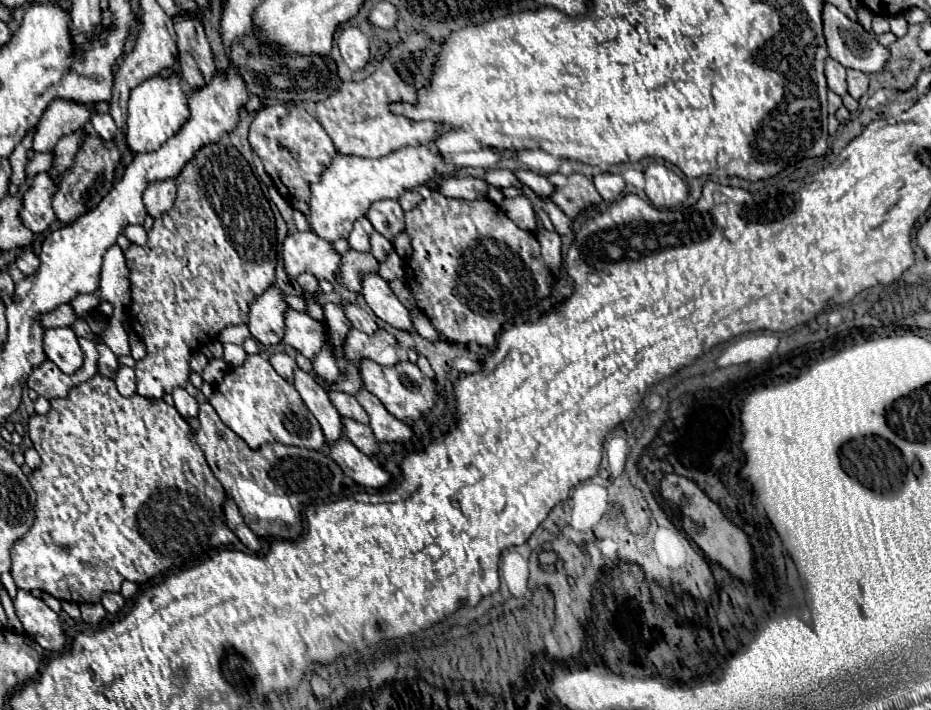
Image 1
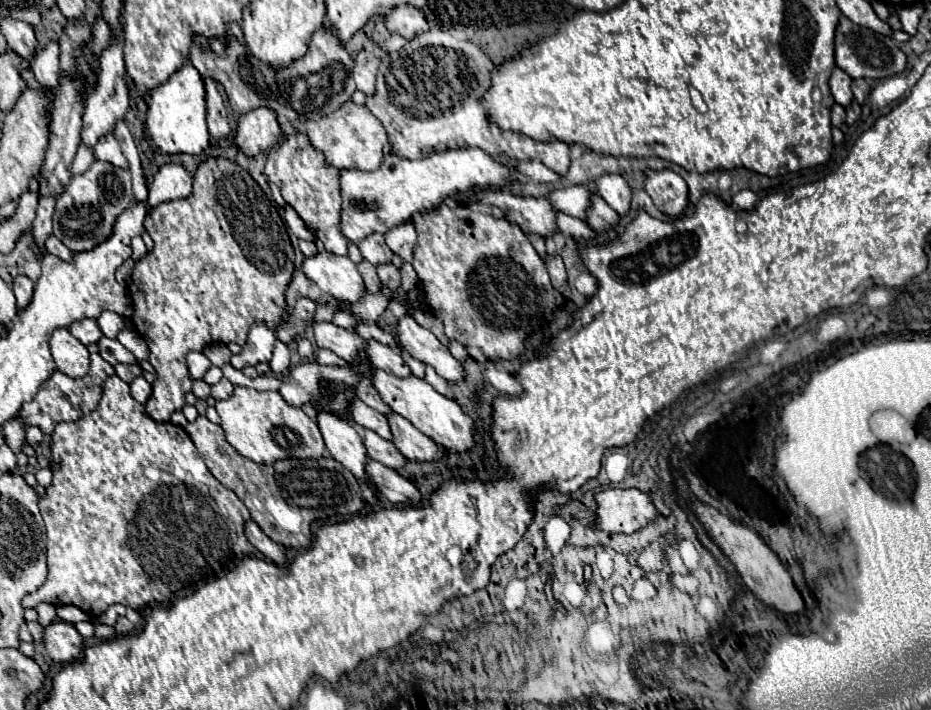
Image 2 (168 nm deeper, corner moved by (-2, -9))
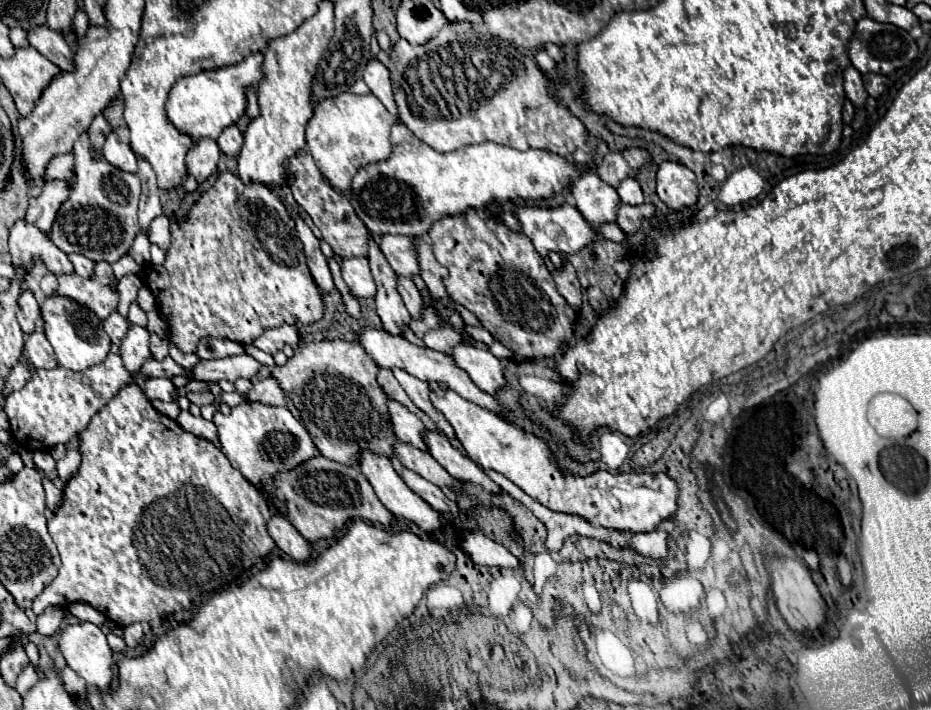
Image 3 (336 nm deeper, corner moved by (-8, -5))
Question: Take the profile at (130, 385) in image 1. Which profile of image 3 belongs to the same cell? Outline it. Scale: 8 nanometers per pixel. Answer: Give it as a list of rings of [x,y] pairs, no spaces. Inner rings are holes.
[[[148,379],[144,393],[150,401],[154,401],[154,399],[170,401],[170,399],[174,399],[174,385],[170,379]]]

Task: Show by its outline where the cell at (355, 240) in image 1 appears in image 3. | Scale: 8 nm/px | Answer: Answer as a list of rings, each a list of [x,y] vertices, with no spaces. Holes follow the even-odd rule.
[[[384,235],[380,241],[380,249],[394,269],[394,273],[412,277],[418,273],[418,261],[414,253],[412,239],[406,235]]]

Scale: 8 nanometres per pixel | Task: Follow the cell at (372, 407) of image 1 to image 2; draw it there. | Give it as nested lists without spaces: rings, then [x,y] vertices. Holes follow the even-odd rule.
[[[390,415],[388,421],[394,435],[392,441],[406,459],[424,463],[424,461],[440,461],[446,457],[446,449],[442,445],[434,443],[428,435],[418,431],[402,415]]]

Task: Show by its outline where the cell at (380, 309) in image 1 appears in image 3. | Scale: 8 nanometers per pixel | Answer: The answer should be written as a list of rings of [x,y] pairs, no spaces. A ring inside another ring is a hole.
[[[458,343],[454,345],[450,357],[462,371],[468,373],[472,383],[484,393],[494,395],[500,387],[506,385],[506,379],[502,375],[506,361],[494,357],[488,349],[476,349],[476,347]]]

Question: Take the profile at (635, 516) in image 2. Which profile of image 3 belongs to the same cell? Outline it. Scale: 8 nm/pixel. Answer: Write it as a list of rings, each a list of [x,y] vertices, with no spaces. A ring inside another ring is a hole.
[[[436,389],[430,393],[432,405],[452,425],[456,437],[468,451],[468,455],[484,469],[494,469],[514,481],[532,499],[544,507],[568,515],[578,515],[594,527],[606,529],[630,529],[630,531],[654,531],[662,521],[676,511],[676,483],[668,475],[648,473],[608,473],[598,471],[590,477],[570,477],[560,471],[546,447],[546,443],[534,435],[522,433],[500,415],[460,397],[452,389]]]

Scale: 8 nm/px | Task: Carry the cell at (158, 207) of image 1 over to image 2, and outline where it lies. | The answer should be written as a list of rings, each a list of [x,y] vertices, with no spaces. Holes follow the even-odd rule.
[[[176,163],[162,165],[160,171],[154,175],[154,181],[150,185],[148,205],[156,207],[166,201],[184,199],[192,193],[192,175]]]

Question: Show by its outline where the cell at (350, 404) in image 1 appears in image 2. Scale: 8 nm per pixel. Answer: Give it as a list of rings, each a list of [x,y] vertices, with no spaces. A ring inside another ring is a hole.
[[[354,399],[350,405],[350,417],[354,419],[354,423],[376,431],[380,437],[384,439],[392,439],[390,435],[390,425],[386,423],[386,417],[382,413],[378,413],[376,409],[370,409],[366,403],[362,403],[360,399]]]

